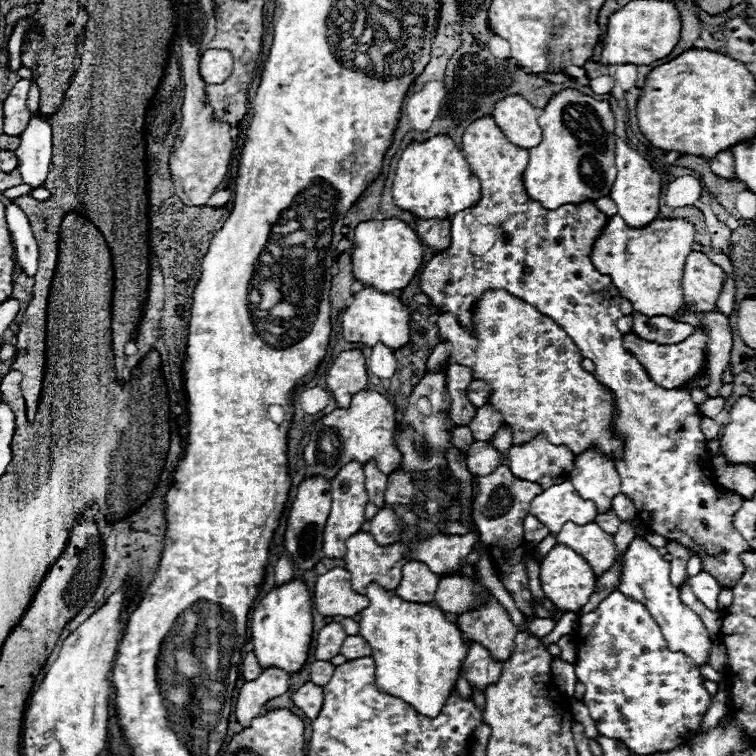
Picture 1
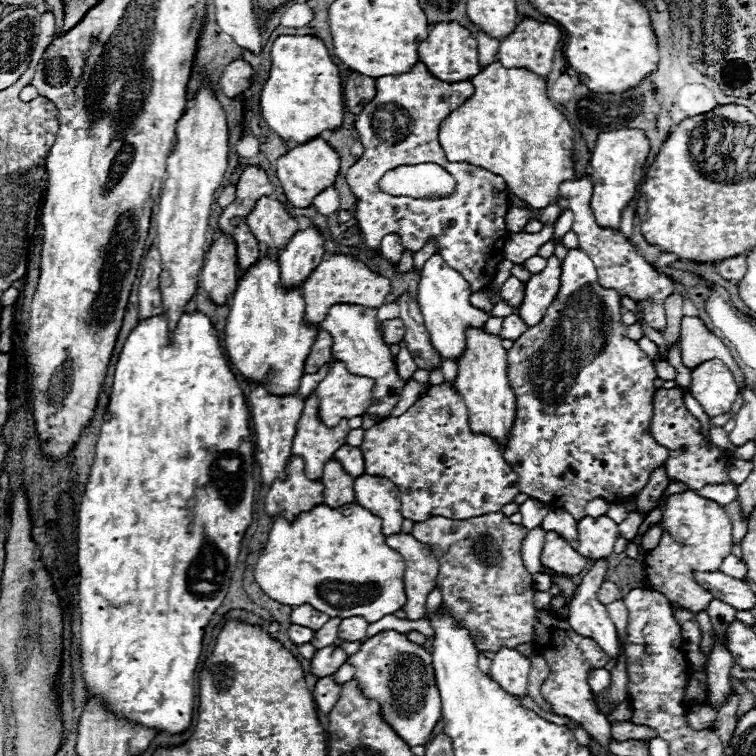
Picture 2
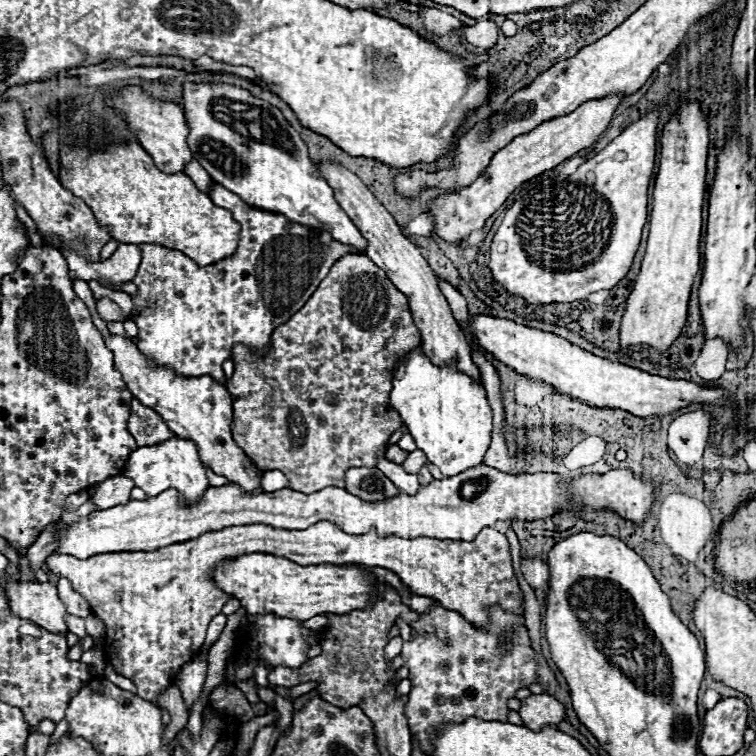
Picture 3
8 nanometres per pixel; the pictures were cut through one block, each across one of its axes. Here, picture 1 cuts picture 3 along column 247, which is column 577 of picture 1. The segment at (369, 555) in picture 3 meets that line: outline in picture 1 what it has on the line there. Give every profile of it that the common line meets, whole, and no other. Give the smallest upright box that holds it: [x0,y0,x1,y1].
[556,522,618,578]

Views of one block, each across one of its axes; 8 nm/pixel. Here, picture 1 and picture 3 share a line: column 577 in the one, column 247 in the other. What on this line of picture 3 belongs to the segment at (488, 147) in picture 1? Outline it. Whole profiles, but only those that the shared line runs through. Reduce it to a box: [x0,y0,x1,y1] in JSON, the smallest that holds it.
[130,182,354,384]

